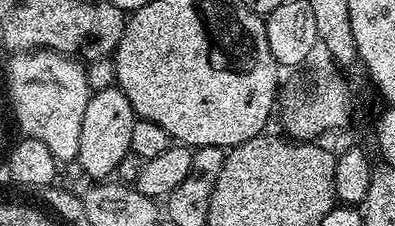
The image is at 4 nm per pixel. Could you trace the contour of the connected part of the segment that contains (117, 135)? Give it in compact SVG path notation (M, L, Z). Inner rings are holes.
M118 86L92 92L86 102L86 114L82 114L82 135L78 138L78 165L89 176L89 181L104 182L115 173L118 162L126 158L126 154L132 151L130 146L130 134L134 131L134 122L138 119L136 111L130 106L130 98Z

